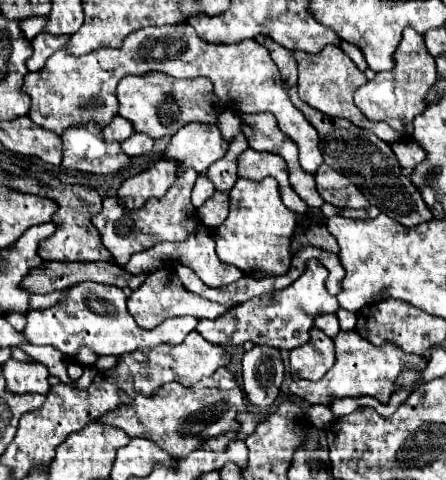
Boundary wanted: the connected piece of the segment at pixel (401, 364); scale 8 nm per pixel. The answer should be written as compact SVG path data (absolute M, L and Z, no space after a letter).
M342 330L334 338L334 344L336 344L336 362L334 362L332 370L328 370L328 374L324 374L324 378L320 378L318 382L310 382L310 380L292 382L290 384L292 394L304 398L310 404L324 404L324 406L330 406L332 400L346 398L346 396L348 398L374 396L376 400L386 404L394 392L396 378L400 376L402 370L406 370L406 368L424 370L428 366L428 360L424 356L406 354L394 342L374 346L372 342L366 342L364 338L360 338L360 334L356 334L354 330L350 330L350 332Z

